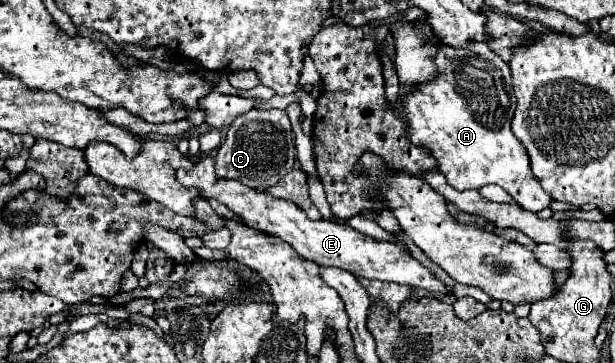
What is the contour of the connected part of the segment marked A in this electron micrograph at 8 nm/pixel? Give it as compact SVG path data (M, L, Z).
M473 42L463 48L439 46L435 58L439 76L407 96L399 96L401 86L389 56L383 52L379 52L379 56L383 62L387 100L395 104L395 110L407 116L413 144L431 152L439 164L439 172L445 174L453 188L477 190L485 184L497 184L529 212L539 212L553 202L533 176L525 146L511 132L515 94L509 66L495 56L487 44Z

